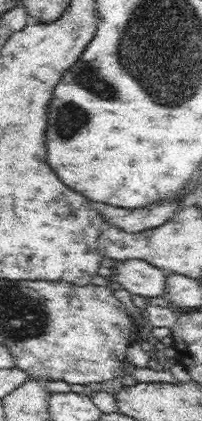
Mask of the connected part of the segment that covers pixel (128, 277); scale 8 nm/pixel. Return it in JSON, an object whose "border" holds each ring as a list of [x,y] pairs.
{"border":[[[131,259],[119,262],[109,272],[115,286],[145,299],[163,297],[167,288],[167,272],[145,261]]]}

